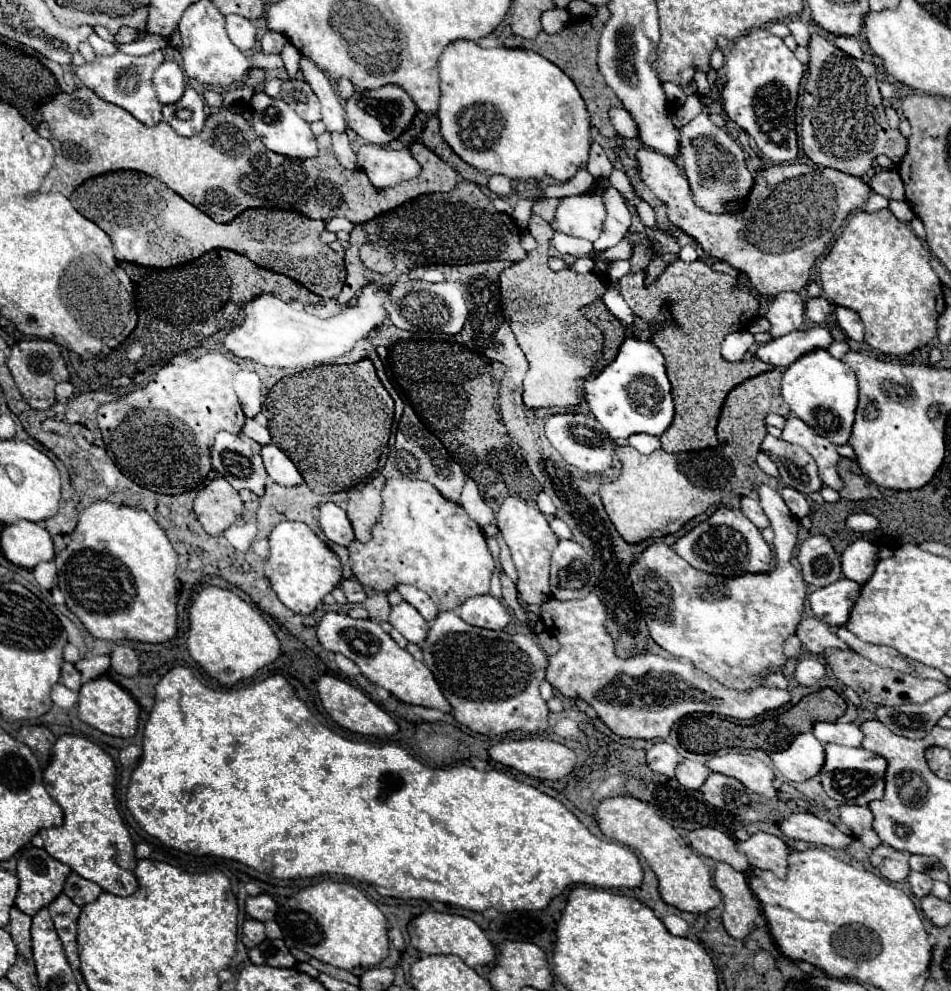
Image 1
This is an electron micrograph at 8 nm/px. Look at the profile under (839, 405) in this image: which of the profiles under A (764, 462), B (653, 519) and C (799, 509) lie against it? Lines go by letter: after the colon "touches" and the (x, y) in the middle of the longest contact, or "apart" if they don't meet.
A: apart
B: touches (780, 389)
C: apart

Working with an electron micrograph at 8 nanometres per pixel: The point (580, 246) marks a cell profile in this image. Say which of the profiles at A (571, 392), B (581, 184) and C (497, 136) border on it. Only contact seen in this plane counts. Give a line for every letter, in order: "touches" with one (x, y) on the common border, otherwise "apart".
A: touches (551, 240)
B: apart
C: apart

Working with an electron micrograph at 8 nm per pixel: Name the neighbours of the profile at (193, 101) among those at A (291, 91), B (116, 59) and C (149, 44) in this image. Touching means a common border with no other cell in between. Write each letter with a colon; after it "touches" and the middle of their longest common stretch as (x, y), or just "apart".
A: apart
B: touches (161, 111)
C: apart

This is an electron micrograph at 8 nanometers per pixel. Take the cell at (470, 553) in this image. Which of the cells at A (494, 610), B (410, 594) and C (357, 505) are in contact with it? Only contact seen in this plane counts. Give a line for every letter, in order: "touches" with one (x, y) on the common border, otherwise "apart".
A: touches (470, 597)
B: touches (420, 590)
C: touches (378, 517)

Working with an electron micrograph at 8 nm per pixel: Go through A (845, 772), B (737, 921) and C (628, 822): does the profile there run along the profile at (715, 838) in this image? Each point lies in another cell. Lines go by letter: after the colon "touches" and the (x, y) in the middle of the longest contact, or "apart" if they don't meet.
A: apart
B: touches (734, 868)
C: touches (691, 845)

